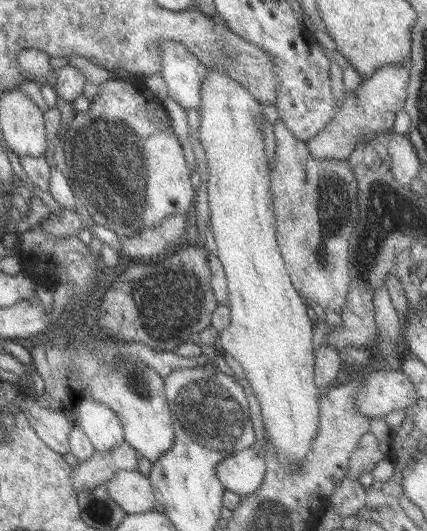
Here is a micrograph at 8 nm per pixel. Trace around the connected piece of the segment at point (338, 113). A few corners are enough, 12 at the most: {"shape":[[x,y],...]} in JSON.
{"shape":[[408,60],[378,67],[305,141],[345,160],[364,134],[387,136],[407,97]]}

